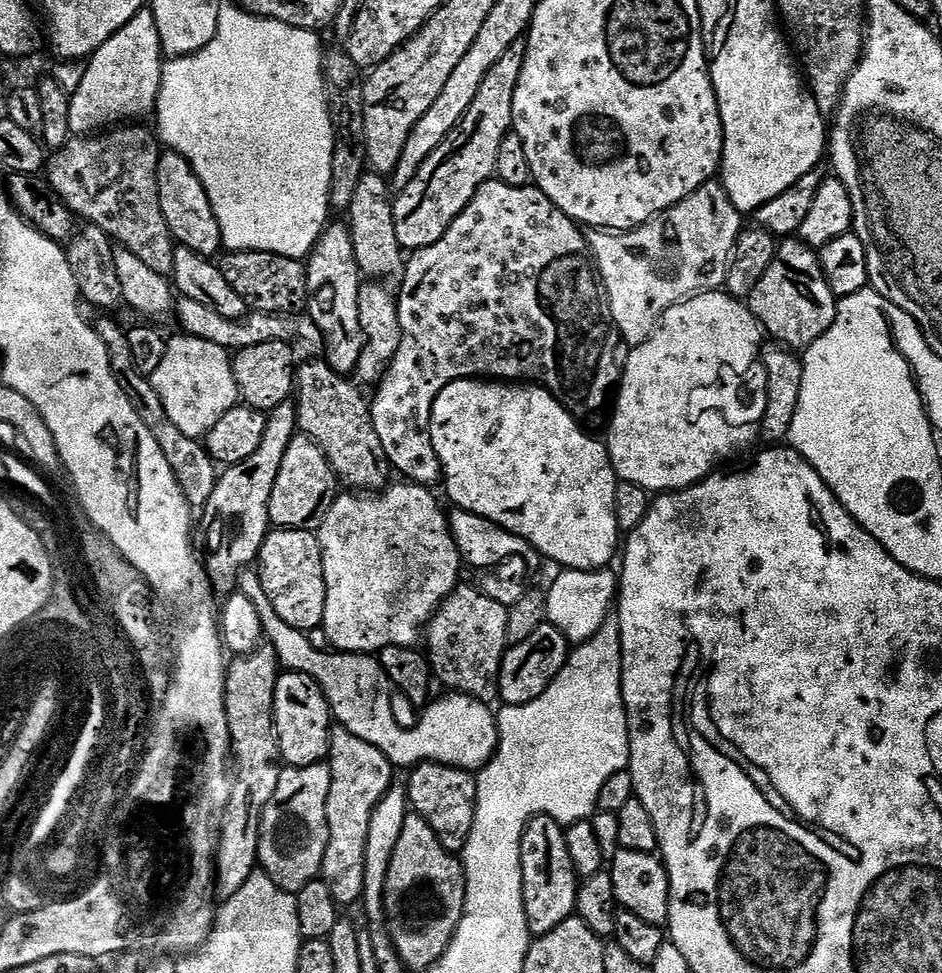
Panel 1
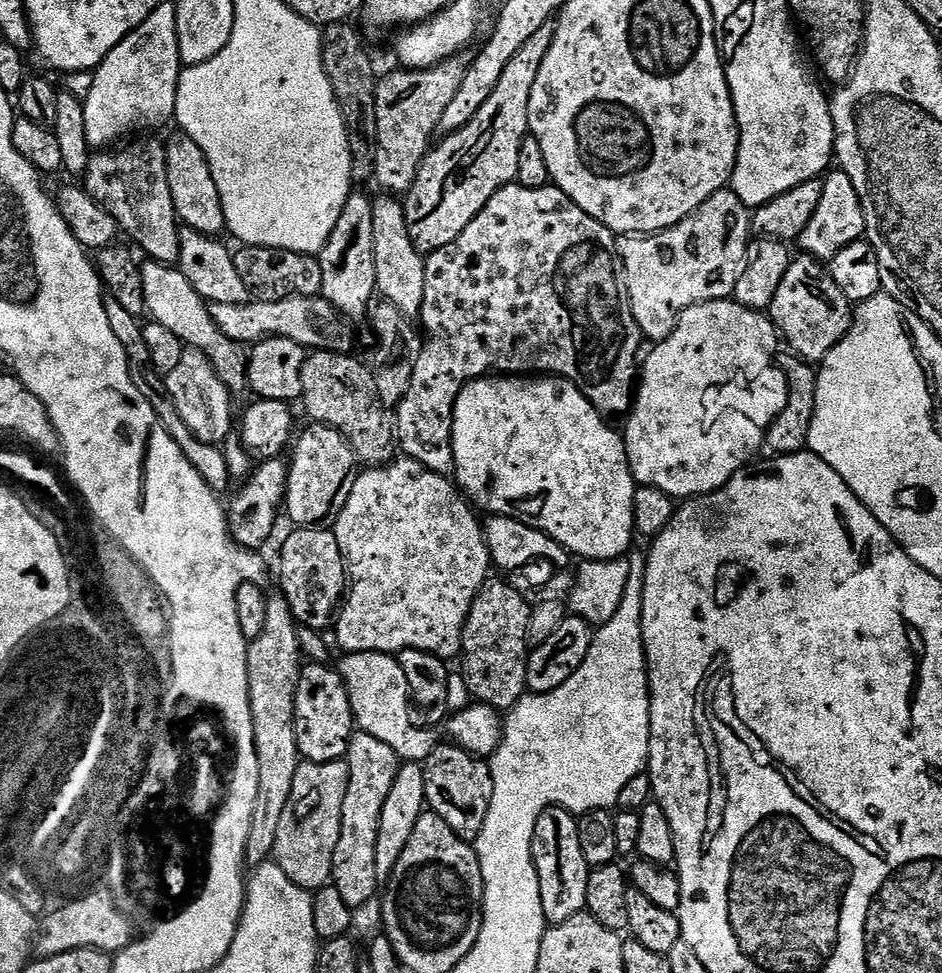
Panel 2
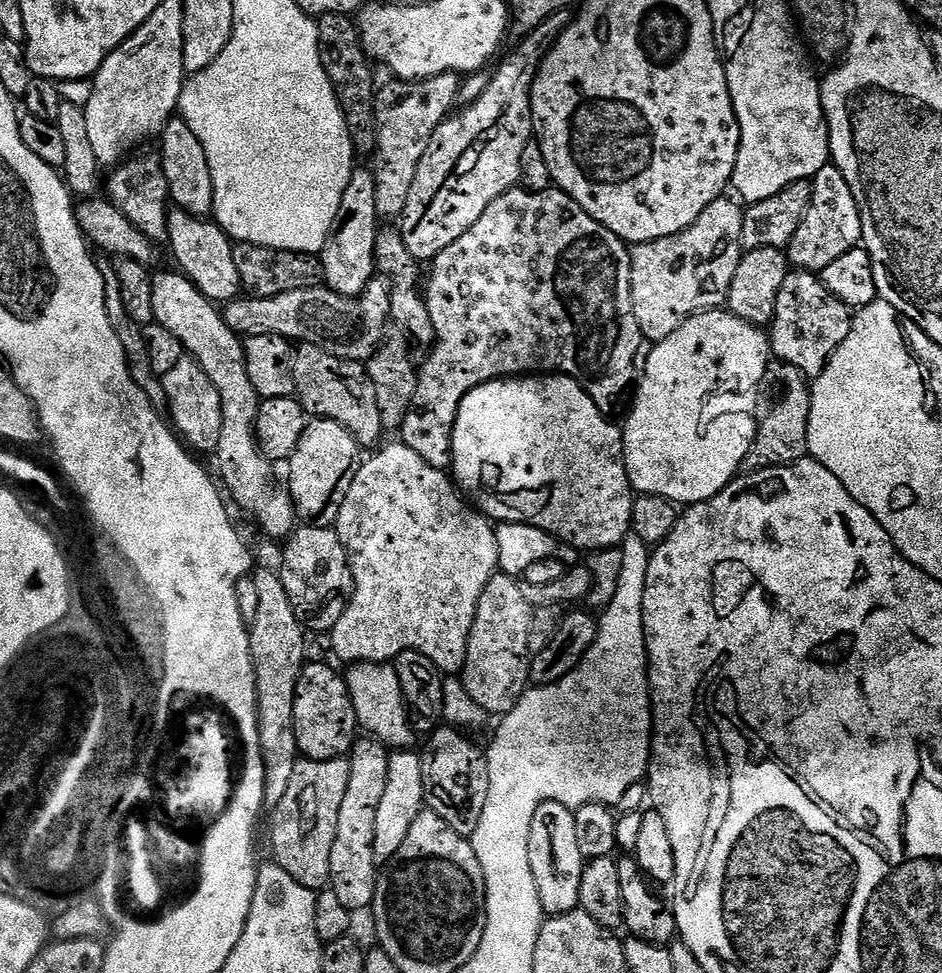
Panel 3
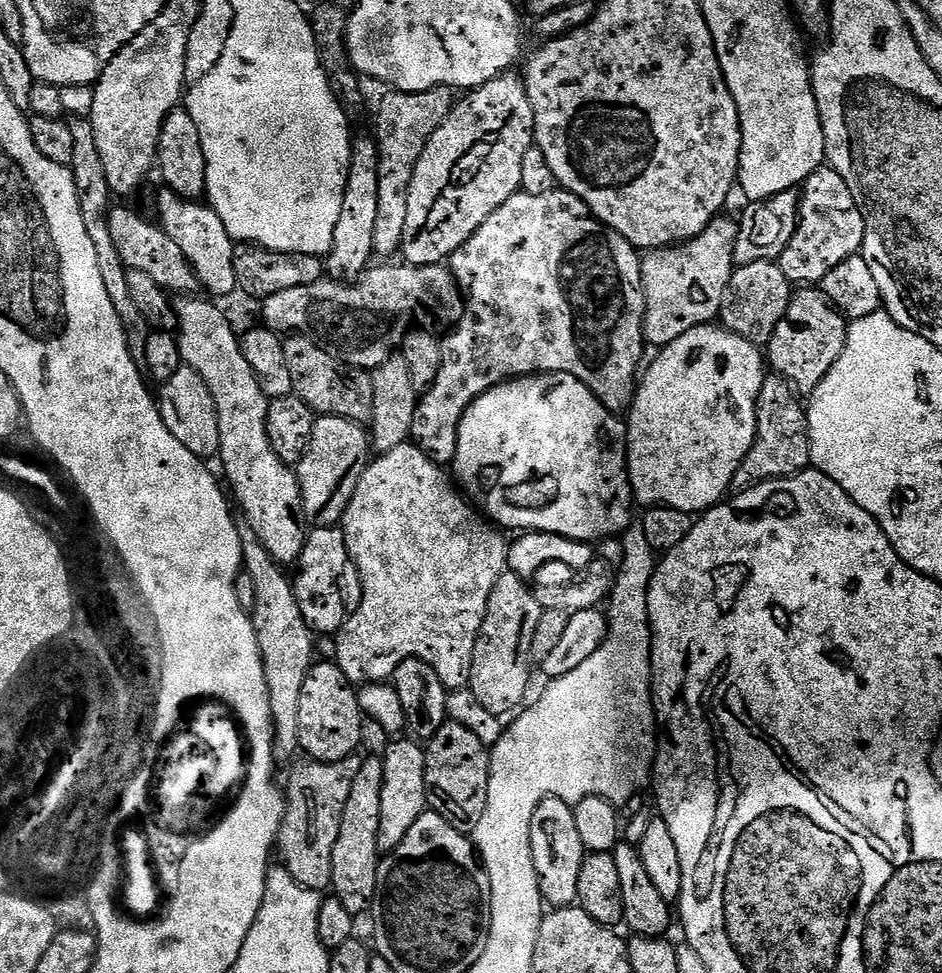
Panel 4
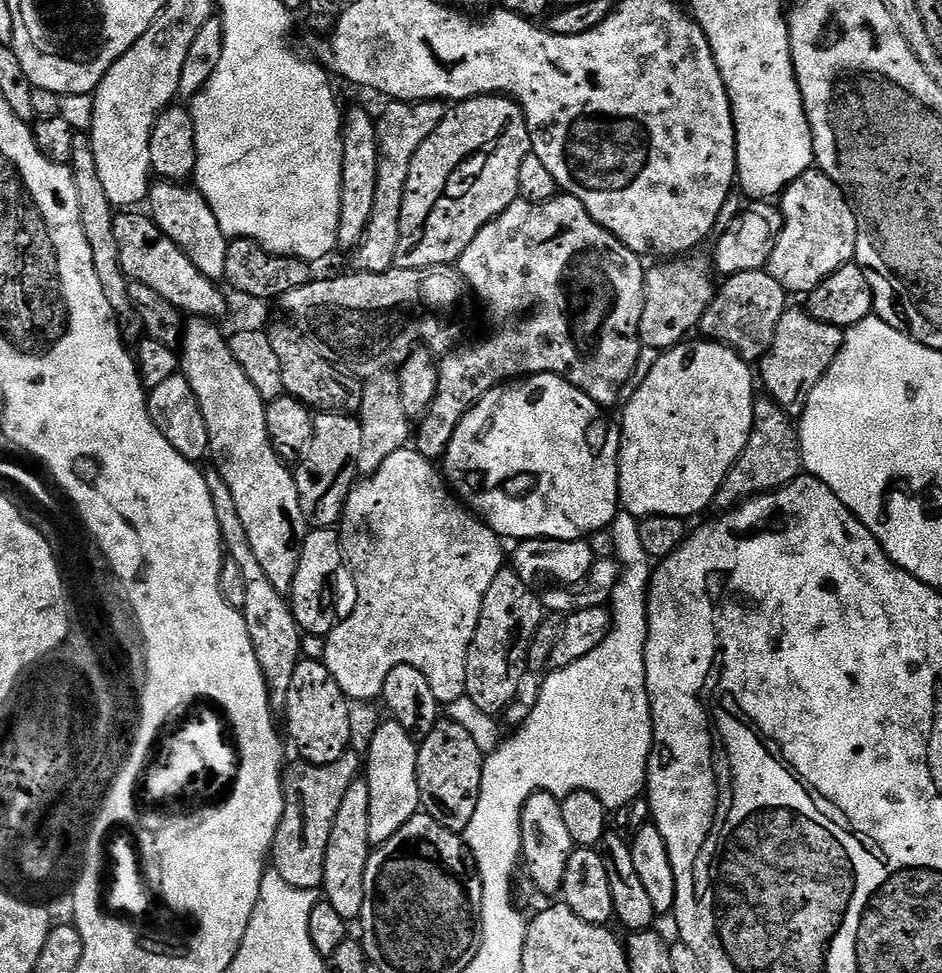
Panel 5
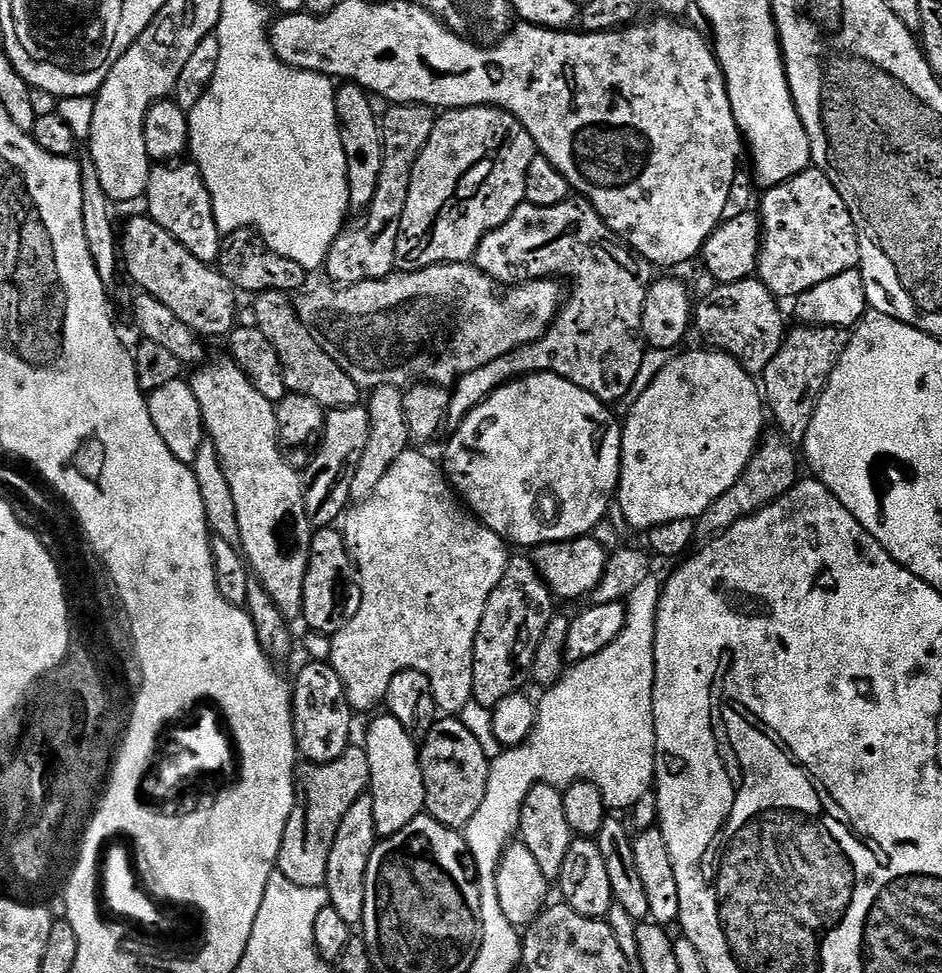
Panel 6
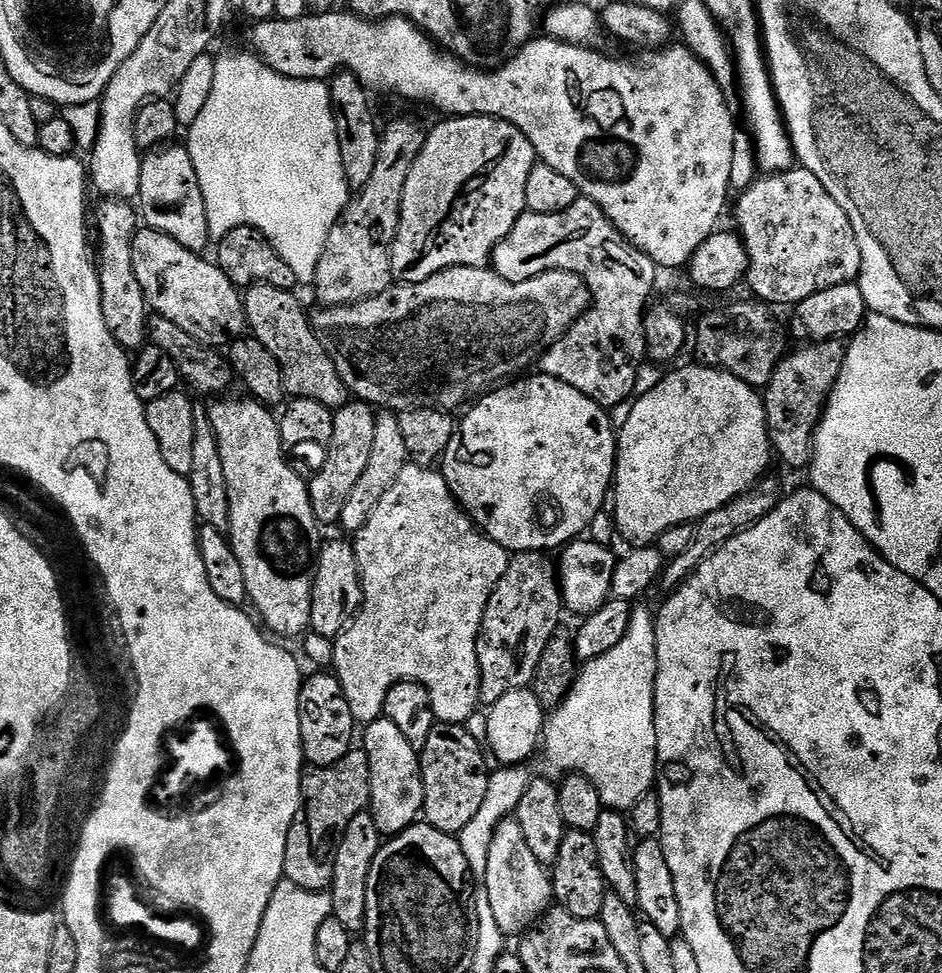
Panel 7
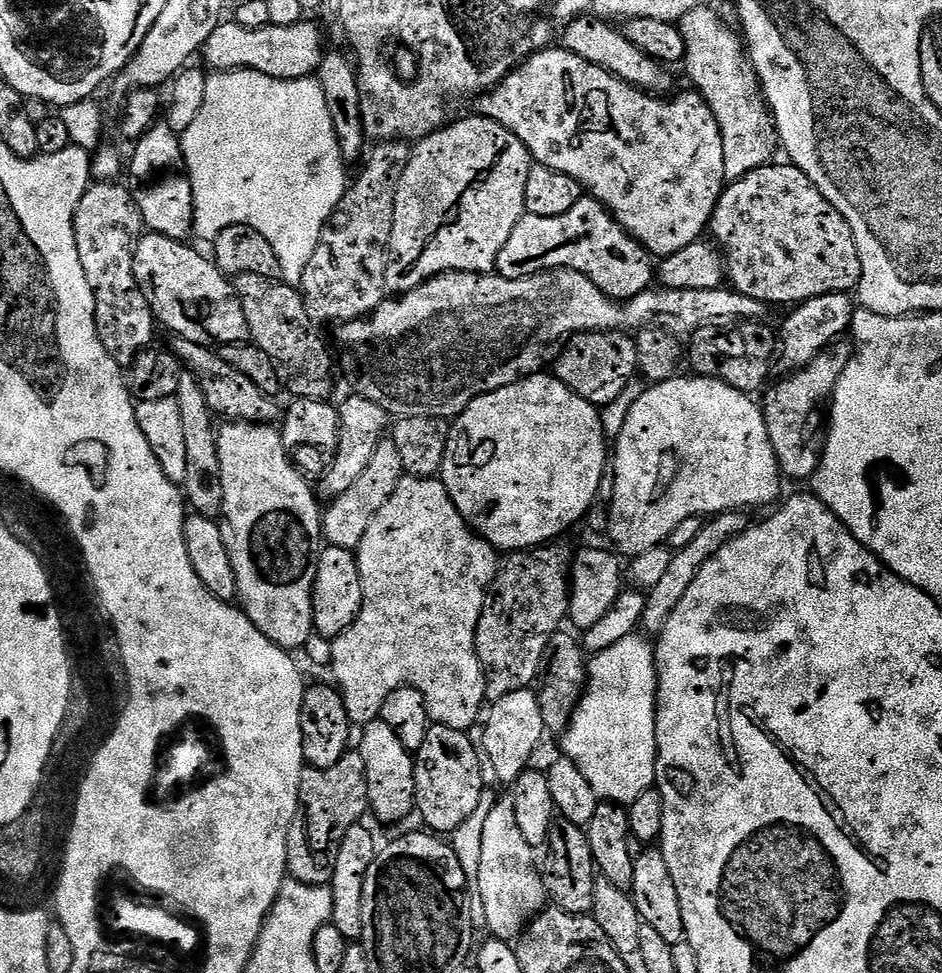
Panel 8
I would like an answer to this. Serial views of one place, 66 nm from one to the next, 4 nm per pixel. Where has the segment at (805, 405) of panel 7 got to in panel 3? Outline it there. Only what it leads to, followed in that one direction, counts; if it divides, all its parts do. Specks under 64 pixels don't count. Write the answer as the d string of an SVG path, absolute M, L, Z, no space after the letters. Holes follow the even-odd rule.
M789 271L782 282L782 290L778 290L776 316L770 325L772 352L782 363L789 364L792 367L789 369L805 377L819 376L828 365L828 358L836 353L836 348L848 337L851 328L852 316L848 305L826 290L817 273Z

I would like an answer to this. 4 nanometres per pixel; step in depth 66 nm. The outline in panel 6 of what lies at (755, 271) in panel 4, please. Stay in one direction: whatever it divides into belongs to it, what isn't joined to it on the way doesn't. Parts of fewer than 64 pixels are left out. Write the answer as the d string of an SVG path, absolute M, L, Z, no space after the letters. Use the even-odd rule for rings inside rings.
M749 278L733 284L713 287L713 292L694 308L694 328L700 331L709 349L732 357L749 372L759 377L774 362L774 354L784 345L786 327L777 297L759 279Z

